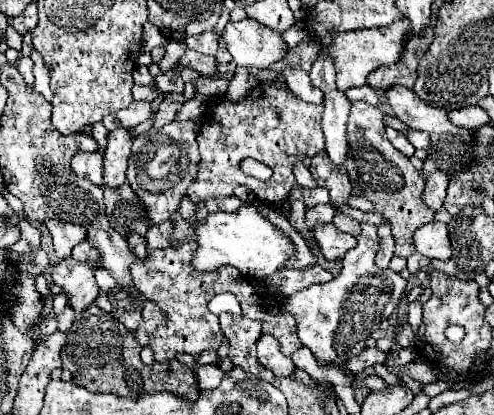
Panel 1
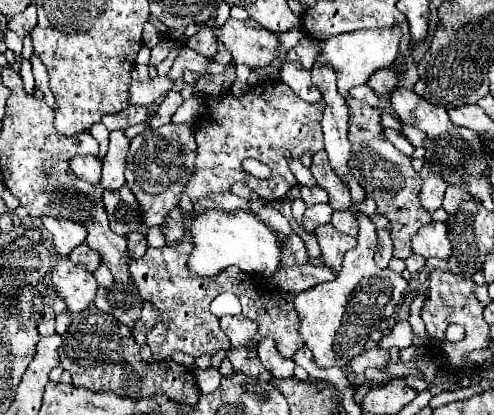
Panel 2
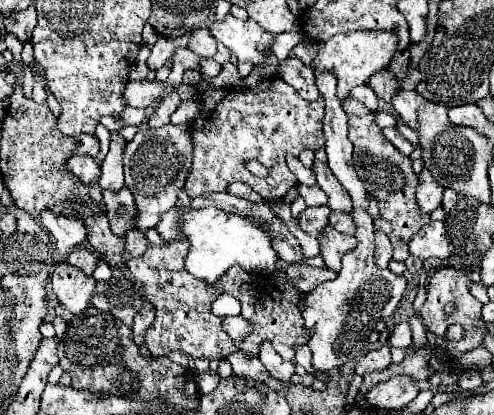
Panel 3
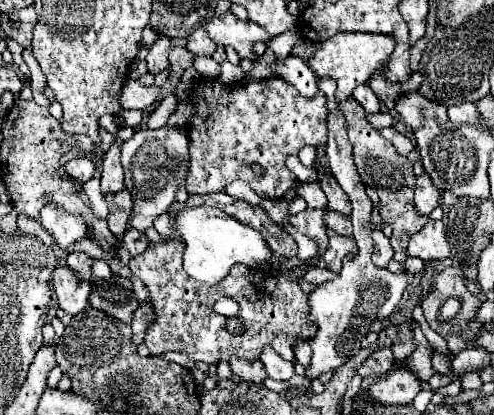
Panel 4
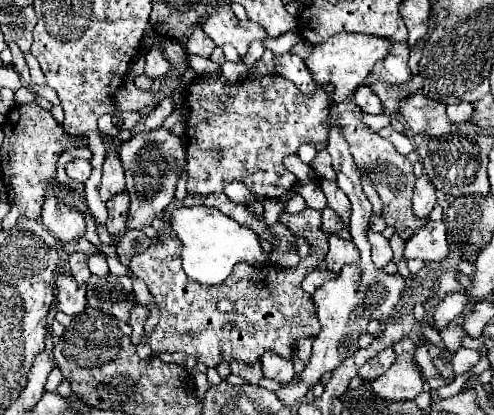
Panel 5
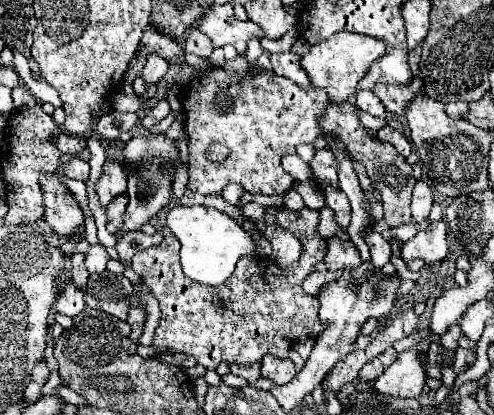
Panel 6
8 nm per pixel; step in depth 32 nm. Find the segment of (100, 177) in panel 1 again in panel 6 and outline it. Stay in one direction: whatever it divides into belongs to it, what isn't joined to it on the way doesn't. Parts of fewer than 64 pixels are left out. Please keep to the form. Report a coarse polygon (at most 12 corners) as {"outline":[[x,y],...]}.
{"outline":[[74,158],[64,164],[68,178],[86,182],[90,164]]}

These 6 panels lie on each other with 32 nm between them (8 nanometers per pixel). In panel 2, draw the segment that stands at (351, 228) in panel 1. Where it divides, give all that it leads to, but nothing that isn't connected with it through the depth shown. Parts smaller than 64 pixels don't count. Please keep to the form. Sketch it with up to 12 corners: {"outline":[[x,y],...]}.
{"outline":[[346,210],[334,212],[332,226],[344,234],[358,234],[358,220]]}

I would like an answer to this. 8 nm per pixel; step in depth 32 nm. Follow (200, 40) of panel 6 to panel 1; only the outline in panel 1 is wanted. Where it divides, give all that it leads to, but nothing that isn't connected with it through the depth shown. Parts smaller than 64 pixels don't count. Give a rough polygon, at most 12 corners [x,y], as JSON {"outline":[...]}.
{"outline":[[202,32],[188,36],[188,48],[216,56],[218,32]]}

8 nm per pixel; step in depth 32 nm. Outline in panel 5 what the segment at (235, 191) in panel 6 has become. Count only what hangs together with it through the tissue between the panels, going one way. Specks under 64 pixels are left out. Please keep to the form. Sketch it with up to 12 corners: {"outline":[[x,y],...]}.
{"outline":[[242,182],[223,190],[234,203],[252,203],[257,197]]}

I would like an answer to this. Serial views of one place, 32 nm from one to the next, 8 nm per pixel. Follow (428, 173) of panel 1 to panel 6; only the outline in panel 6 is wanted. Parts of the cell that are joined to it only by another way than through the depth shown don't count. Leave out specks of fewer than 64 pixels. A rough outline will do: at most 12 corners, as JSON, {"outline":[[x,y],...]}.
{"outline":[[418,180],[412,196],[412,216],[424,222],[434,204],[426,180]]}

